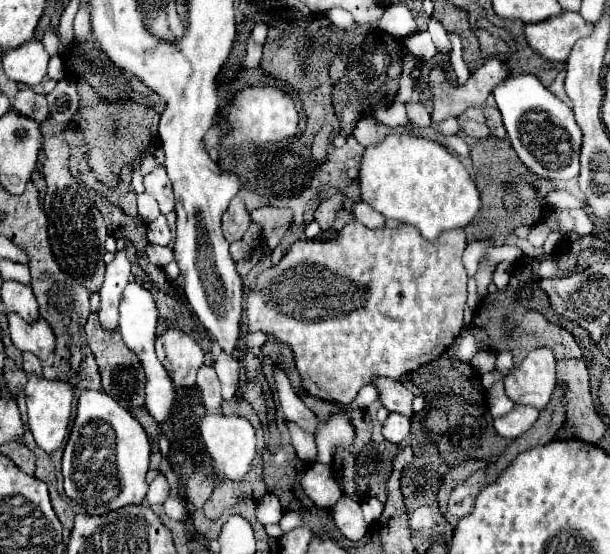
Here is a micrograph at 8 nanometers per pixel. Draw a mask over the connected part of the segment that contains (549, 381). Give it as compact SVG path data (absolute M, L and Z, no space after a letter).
M534 349L528 357L506 375L506 395L518 405L546 409L556 389L556 357L546 349Z

